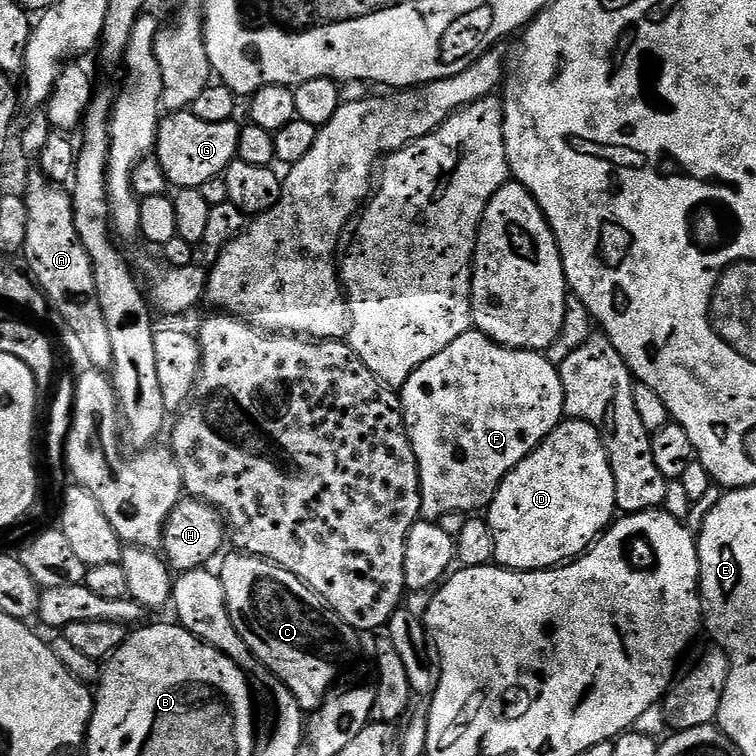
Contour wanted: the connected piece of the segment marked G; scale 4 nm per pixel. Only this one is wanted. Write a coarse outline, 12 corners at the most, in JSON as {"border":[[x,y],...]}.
{"border":[[169,111],[154,155],[173,189],[200,188],[238,157],[241,125]]}

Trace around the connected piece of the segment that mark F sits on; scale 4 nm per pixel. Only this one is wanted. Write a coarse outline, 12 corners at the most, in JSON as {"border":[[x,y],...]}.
{"border":[[475,330],[399,389],[420,515],[487,509],[565,419],[544,352]]}

